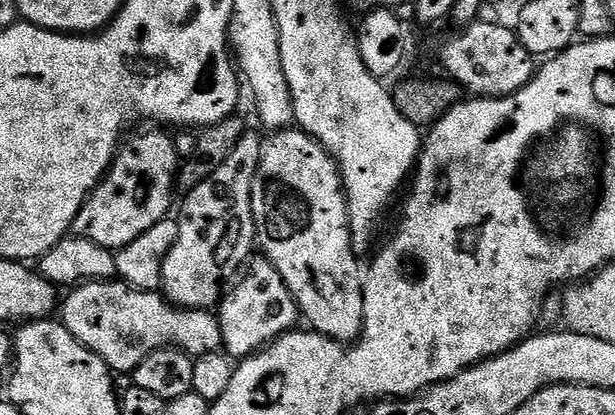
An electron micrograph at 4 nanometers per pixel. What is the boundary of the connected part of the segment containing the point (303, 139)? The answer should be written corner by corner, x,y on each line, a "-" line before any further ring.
298,127
272,132
263,143
257,175
253,179
251,206
258,248
263,248
262,256
271,261
273,267
277,267
281,279
285,279
302,320
307,320
311,324
308,326
315,331
324,328
323,321
327,321
328,330
347,329
351,321
362,322
363,277
361,269
359,273
360,258
351,241
343,176
339,174
339,166
330,153
326,153
319,142

